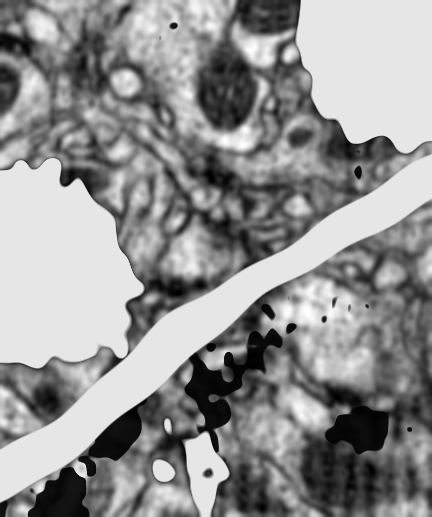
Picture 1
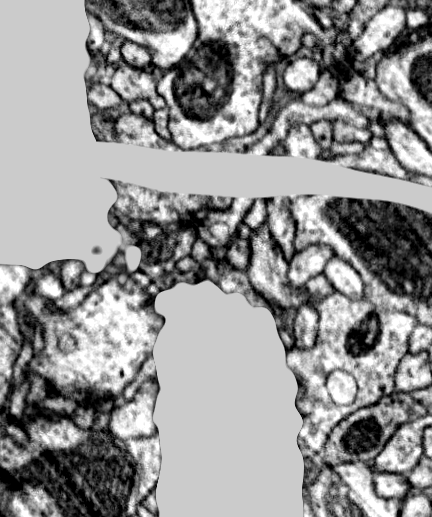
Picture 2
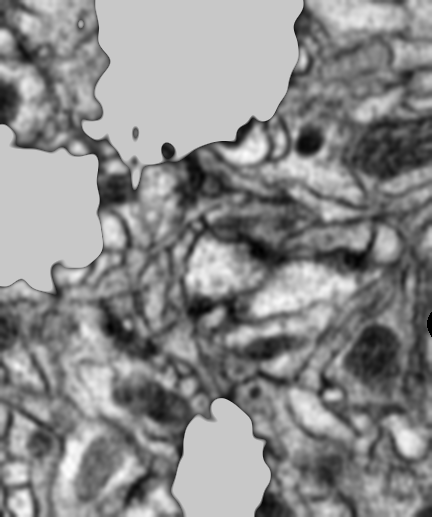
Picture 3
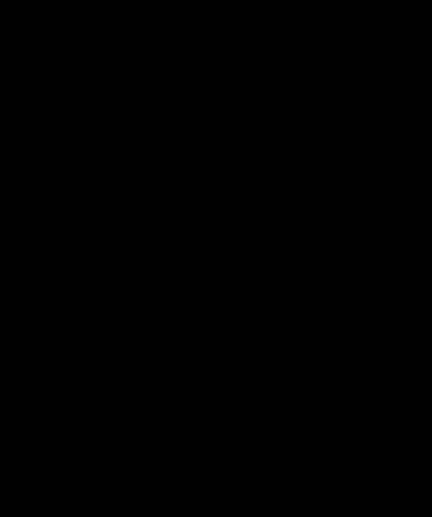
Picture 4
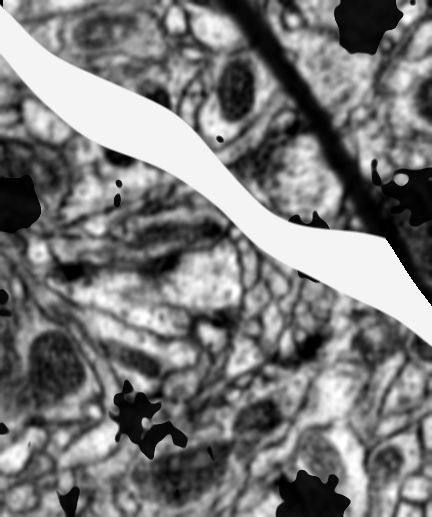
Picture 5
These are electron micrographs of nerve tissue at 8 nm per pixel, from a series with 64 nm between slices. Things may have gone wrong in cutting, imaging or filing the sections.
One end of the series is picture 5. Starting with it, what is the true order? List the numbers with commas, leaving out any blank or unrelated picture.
5, 3, 1, 2

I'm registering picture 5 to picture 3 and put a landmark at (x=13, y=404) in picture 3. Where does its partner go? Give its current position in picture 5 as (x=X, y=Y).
(x=418, y=417)

